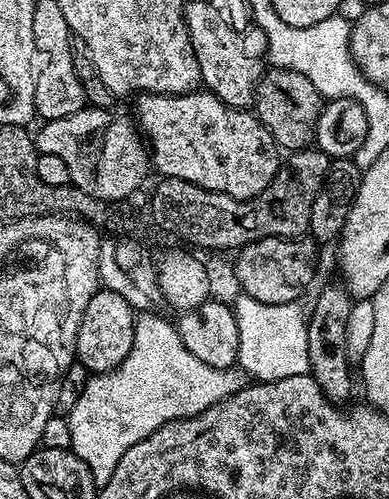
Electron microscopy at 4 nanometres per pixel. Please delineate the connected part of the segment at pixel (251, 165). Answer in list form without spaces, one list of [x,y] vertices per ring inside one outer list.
[[[209,91],[154,95],[143,101],[146,102],[142,105],[140,125],[146,133],[150,132],[154,140],[154,165],[162,172],[163,178],[184,179],[188,183],[234,197],[237,201],[247,201],[249,197],[260,195],[260,191],[264,191],[264,187],[268,187],[268,183],[272,183],[278,174],[280,146],[253,112],[225,105],[217,93]]]

